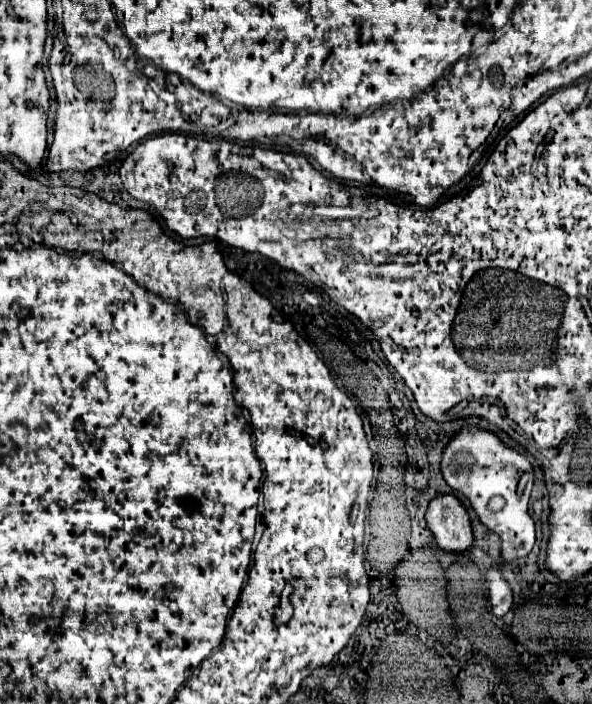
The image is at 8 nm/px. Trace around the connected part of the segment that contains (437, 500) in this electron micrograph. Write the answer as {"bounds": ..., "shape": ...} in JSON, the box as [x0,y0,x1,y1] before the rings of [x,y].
{"bounds":[426,495,474,553],"shape":[[[438,495],[430,501],[426,525],[442,551],[462,553],[474,545],[468,511],[454,495]]]}

